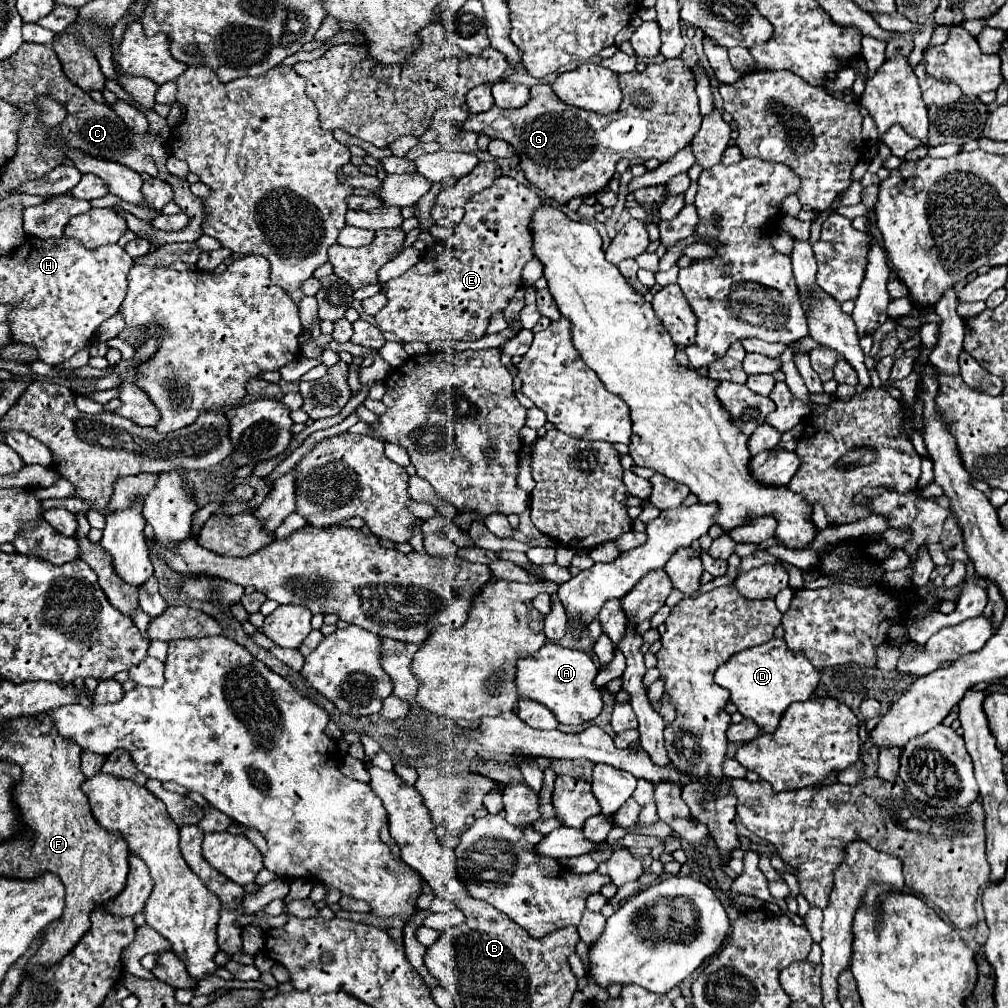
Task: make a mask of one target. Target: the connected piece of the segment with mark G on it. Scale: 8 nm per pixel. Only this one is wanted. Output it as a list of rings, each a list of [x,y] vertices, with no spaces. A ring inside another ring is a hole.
[[[678,58],[666,60],[662,64],[648,64],[644,72],[630,72],[620,76],[620,88],[624,92],[624,102],[620,112],[612,116],[600,116],[592,114],[588,110],[580,110],[574,106],[564,104],[556,98],[552,88],[548,84],[538,84],[530,88],[530,100],[526,106],[516,110],[504,110],[504,108],[492,108],[480,114],[470,114],[462,122],[464,132],[476,132],[486,134],[490,138],[500,138],[514,146],[516,154],[522,158],[522,172],[528,178],[528,182],[536,188],[540,188],[548,198],[552,198],[556,204],[568,204],[572,198],[584,198],[594,196],[602,188],[608,186],[608,182],[614,176],[616,162],[620,158],[628,156],[642,156],[644,160],[656,158],[660,162],[666,162],[672,158],[678,150],[682,150],[694,134],[700,130],[702,116],[698,112],[698,96],[694,92],[694,76],[690,68],[686,68]],[[608,126],[608,142],[604,142],[604,128]]]

